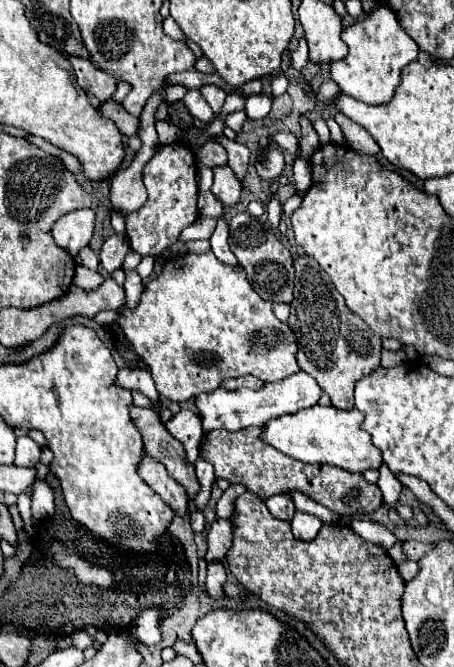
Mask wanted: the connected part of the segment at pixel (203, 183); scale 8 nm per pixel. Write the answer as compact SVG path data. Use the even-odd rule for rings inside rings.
M199 167L199 171L197 171L197 187L199 187L199 191L209 191L211 183L213 183L211 169L209 167Z

